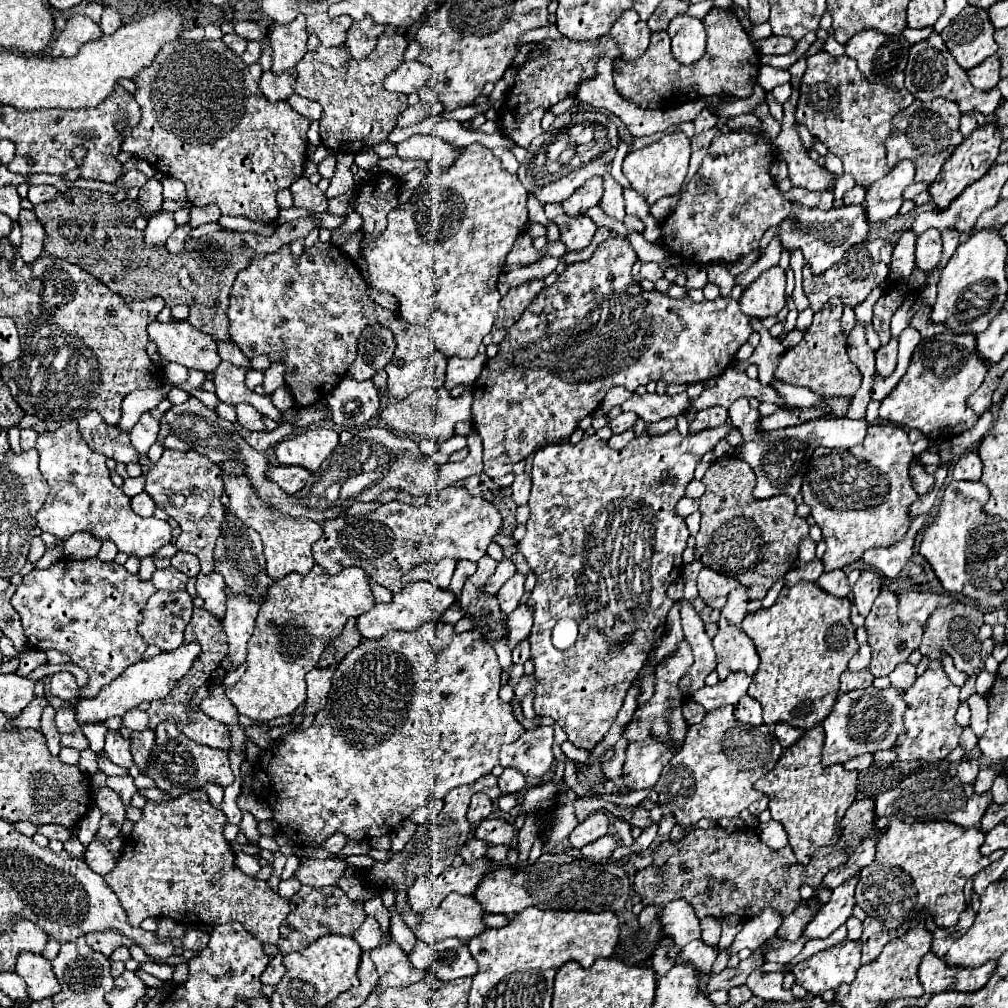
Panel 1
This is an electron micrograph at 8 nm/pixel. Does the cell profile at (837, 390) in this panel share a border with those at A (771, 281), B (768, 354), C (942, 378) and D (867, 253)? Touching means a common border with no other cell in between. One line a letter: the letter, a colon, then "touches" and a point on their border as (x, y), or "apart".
A: apart
B: touches (778, 364)
C: apart
D: touches (829, 299)

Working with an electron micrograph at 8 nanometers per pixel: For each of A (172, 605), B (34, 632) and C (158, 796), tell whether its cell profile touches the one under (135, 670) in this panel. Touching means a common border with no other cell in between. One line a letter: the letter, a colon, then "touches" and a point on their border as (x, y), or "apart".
A: touches (173, 649)
B: touches (110, 682)
C: apart

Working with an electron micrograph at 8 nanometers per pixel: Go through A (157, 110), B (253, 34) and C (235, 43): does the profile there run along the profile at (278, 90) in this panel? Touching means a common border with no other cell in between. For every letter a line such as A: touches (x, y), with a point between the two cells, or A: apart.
A: touches (265, 95)
B: apart
C: apart

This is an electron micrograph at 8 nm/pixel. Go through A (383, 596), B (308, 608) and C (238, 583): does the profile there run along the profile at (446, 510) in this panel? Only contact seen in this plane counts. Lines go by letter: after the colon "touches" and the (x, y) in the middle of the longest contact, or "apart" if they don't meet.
A: touches (382, 586)
B: touches (342, 568)
C: apart

